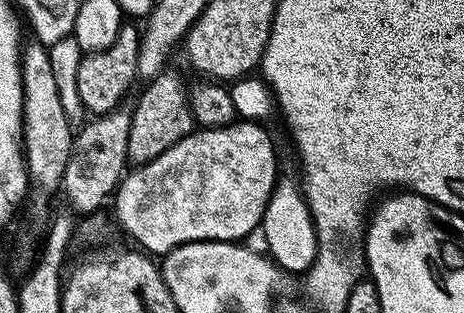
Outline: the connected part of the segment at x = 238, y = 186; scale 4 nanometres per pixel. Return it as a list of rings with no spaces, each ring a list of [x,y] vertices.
[[[235,121],[225,127],[194,129],[152,162],[135,166],[112,196],[118,223],[135,239],[143,252],[162,257],[186,242],[205,239],[242,241],[259,230],[265,206],[280,176],[274,143],[258,121]]]

